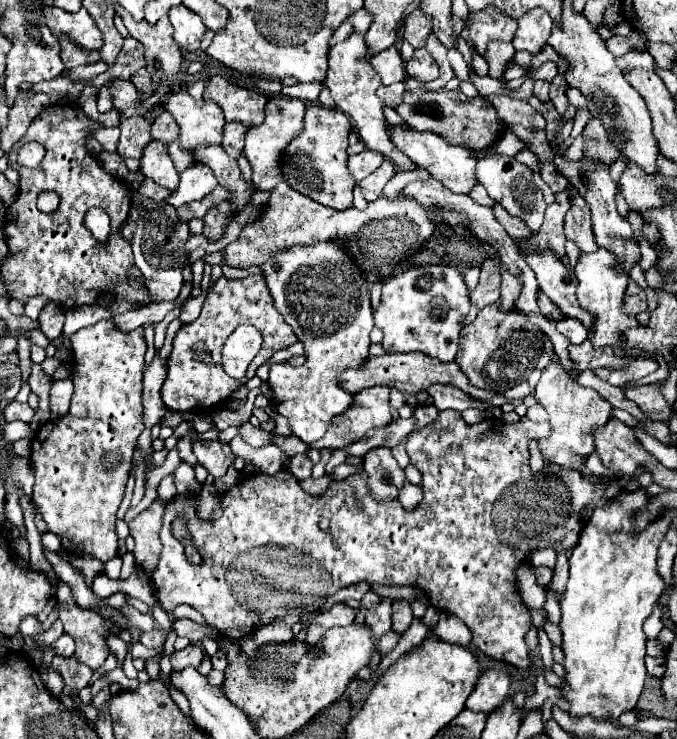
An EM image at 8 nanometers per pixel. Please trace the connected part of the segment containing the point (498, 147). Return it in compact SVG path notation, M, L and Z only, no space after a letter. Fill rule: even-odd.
M507 130L506 133L493 144L492 149L500 154L514 157L525 147L526 145L519 140L515 134Z

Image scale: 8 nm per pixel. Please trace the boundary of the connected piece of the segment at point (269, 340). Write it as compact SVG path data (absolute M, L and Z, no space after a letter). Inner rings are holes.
M250 274L248 278L242 280L220 278L218 284L214 284L212 290L208 292L202 312L204 314L200 314L198 320L182 324L182 328L174 338L174 350L172 356L168 358L168 378L162 390L162 400L166 408L172 412L186 412L186 410L198 412L200 406L202 410L210 410L216 404L224 402L232 394L232 390L236 390L240 384L248 380L248 376L244 376L244 380L234 380L226 376L226 372L222 372L220 366L222 344L230 336L230 332L234 332L236 326L254 324L262 332L264 336L262 352L256 358L268 360L276 350L284 350L296 342L296 336L290 330L290 326L274 310L270 290L260 274Z

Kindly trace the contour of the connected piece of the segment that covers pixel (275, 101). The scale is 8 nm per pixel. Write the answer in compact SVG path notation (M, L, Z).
M276 96L276 98L270 98L266 104L266 120L256 128L248 128L244 156L252 166L252 182L258 190L272 190L282 180L282 156L284 156L286 144L302 132L304 110L306 110L306 104L302 100Z

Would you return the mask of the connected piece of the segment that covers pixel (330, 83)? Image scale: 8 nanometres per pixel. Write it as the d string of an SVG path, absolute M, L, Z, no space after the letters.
M352 34L348 40L336 44L328 52L328 76L326 76L326 88L330 90L336 106L352 120L352 126L356 128L360 140L368 150L380 152L390 162L394 162L400 170L416 170L416 164L408 160L406 154L402 154L388 136L388 122L384 118L384 104L376 96L376 88L380 86L380 76L370 66L366 56L366 42L362 34Z

